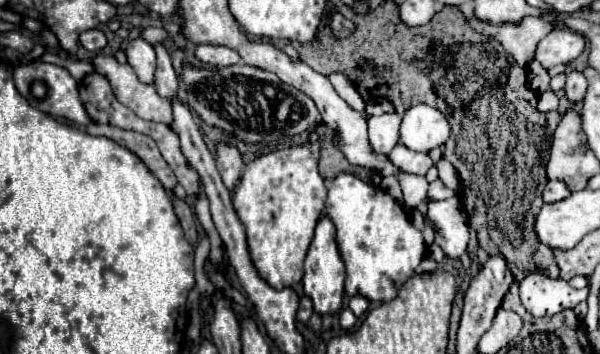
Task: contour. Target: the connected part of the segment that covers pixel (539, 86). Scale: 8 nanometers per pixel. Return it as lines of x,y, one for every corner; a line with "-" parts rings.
532,60
528,64
528,80
530,80
530,88
540,94
540,92
544,92
548,88
550,74
538,60

